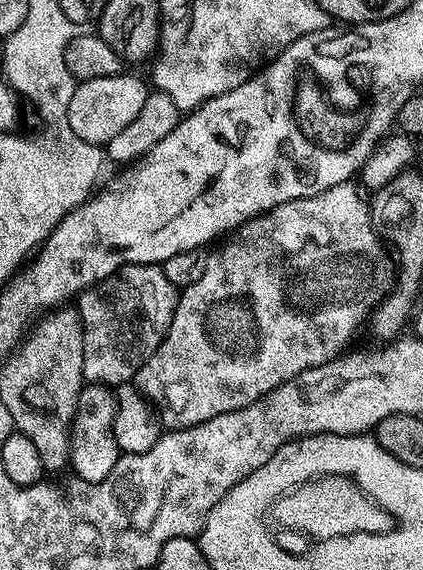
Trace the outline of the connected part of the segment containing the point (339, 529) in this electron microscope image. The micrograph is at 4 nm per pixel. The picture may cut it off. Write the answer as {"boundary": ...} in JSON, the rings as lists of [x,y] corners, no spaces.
{"boundary":[[[335,476],[328,483],[317,484],[282,501],[278,505],[278,516],[281,528],[291,529],[293,524],[309,524],[310,537],[315,540],[353,533],[387,533],[395,526],[389,512],[373,506],[352,479],[343,476]]]}

